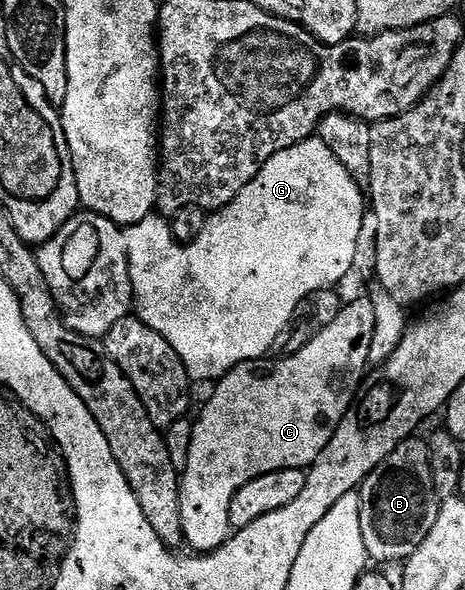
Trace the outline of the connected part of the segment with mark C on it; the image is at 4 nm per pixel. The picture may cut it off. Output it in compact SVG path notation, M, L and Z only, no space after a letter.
M360 296L360 299L357 302L352 302L349 304L341 305L340 311L338 312L338 317L334 320L334 324L330 324L330 328L326 328L322 332L318 332L318 336L314 336L314 340L310 340L310 344L306 344L306 348L302 348L300 353L295 356L284 356L279 360L281 362L268 362L268 361L254 361L254 362L244 362L240 366L235 366L230 373L224 375L223 378L219 379L215 383L216 391L212 394L212 399L209 400L208 403L204 406L204 411L200 414L200 422L199 420L195 423L193 428L193 438L192 443L188 448L188 462L185 464L182 469L182 477L180 480L180 503L182 504L182 532L184 533L184 541L190 547L193 546L193 551L199 552L201 555L210 554L220 549L221 546L224 545L225 542L228 541L230 535L233 533L232 525L230 524L230 504L234 500L234 496L237 492L241 490L246 484L250 484L250 480L254 480L255 478L261 478L264 474L269 474L270 472L278 472L279 470L304 470L305 468L311 467L316 461L320 459L320 453L324 451L325 448L330 444L330 440L334 436L334 432L338 428L338 424L342 424L342 420L346 416L346 412L350 409L351 406L354 405L358 395L361 393L362 387L366 382L366 375L369 373L368 366L370 367L370 363L372 362L372 357L370 356L370 346L372 341L374 340L374 306L372 301L370 301L367 296Z

